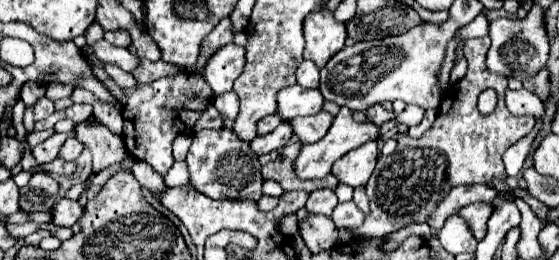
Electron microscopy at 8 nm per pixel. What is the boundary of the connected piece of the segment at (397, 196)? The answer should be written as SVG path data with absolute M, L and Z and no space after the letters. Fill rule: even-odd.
M488 36L466 40L464 56L468 60L468 72L444 94L432 128L420 138L398 134L396 150L390 156L378 158L378 164L366 184L372 212L360 228L352 230L354 236L382 238L408 224L426 222L440 200L458 184L490 184L494 178L507 179L502 154L532 130L534 118L518 118L508 112L504 102L508 80L492 76L486 70L488 48ZM486 88L494 88L498 92L498 106L490 116L482 116L476 108L480 92Z

